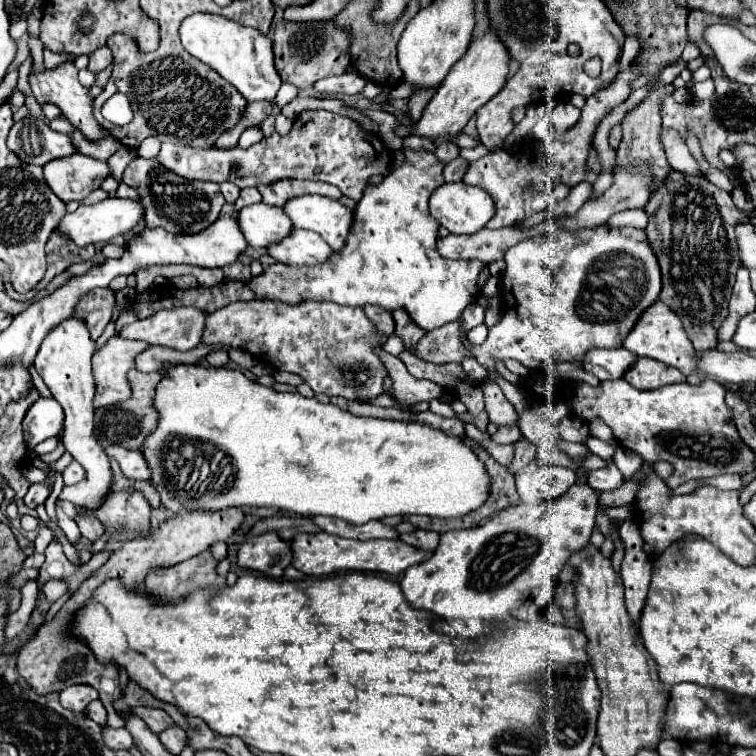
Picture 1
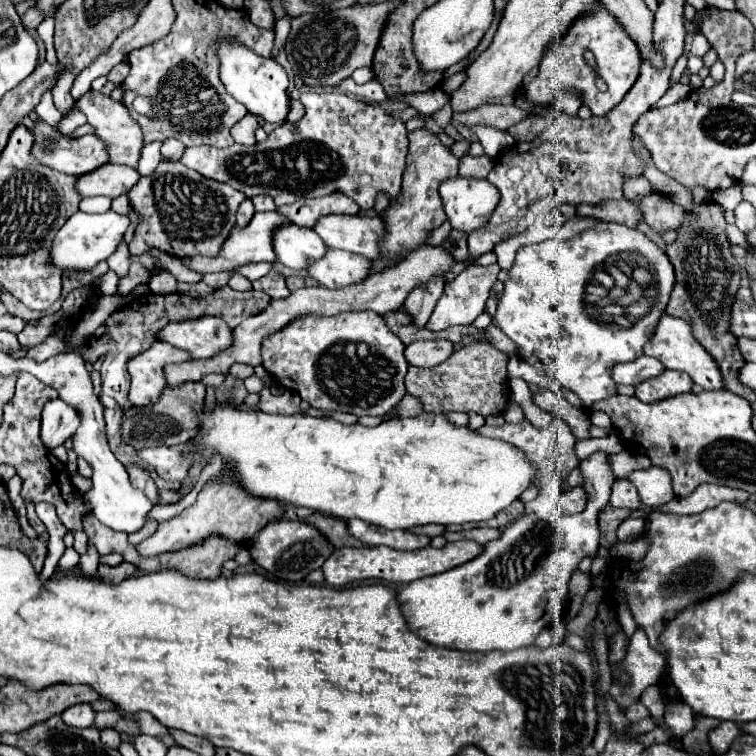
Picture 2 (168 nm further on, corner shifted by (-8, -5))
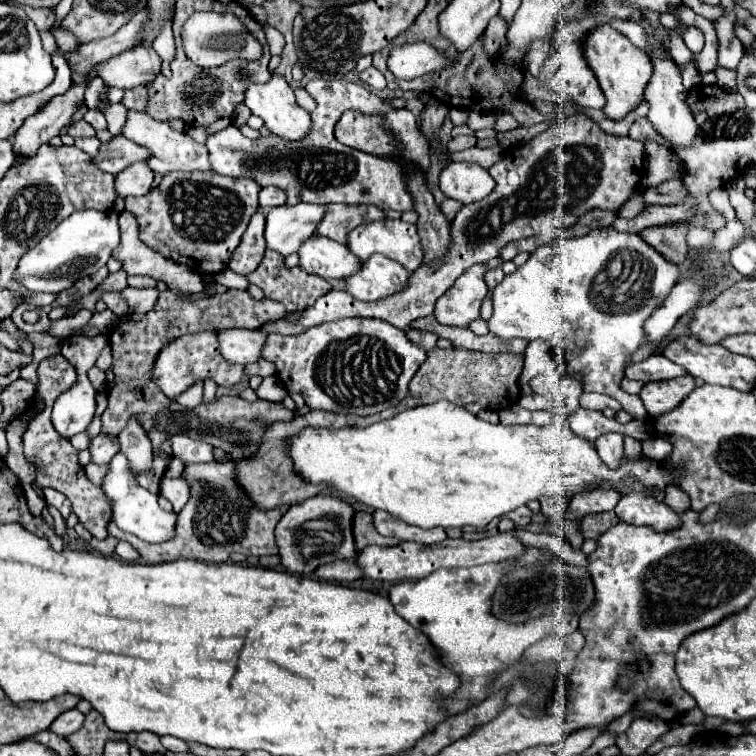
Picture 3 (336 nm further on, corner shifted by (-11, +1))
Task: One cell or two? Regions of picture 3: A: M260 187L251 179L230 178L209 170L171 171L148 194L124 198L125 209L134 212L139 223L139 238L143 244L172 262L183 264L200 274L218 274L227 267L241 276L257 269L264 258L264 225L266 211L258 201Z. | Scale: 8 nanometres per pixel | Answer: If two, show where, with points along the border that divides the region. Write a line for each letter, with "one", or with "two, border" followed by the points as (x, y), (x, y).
A: two, border (259, 204), (250, 215), (240, 240), (226, 263), (228, 266)

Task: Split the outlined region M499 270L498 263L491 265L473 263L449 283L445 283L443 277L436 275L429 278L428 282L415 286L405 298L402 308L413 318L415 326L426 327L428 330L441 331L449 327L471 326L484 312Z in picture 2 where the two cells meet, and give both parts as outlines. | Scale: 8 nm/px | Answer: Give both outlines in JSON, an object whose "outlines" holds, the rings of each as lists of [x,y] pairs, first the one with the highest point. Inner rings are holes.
{"outlines":[[[[473,263],[467,266],[452,282],[445,283],[442,296],[438,299],[425,327],[428,330],[441,331],[449,327],[474,324],[474,321],[484,312],[492,285],[497,281],[499,270],[498,263],[491,265]]],[[[436,275],[429,278],[428,282],[415,286],[407,295],[402,308],[413,318],[415,326],[425,327],[428,323],[438,299],[442,296],[444,286],[443,277]]]]}

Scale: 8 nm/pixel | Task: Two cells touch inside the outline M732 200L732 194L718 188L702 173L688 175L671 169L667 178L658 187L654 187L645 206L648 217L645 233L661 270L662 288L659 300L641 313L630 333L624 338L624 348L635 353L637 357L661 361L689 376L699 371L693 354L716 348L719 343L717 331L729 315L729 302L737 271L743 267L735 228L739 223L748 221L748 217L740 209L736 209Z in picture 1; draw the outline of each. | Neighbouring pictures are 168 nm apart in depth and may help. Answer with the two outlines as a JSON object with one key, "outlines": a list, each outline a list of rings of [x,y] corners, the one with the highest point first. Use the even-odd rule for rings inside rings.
{"outlines":[[[[671,169],[668,176],[658,187],[654,187],[646,203],[648,223],[645,228],[647,241],[656,254],[661,270],[661,292],[659,301],[668,305],[682,321],[684,331],[692,342],[695,354],[716,348],[717,331],[729,315],[729,302],[732,296],[737,271],[743,267],[740,262],[736,225],[748,221],[748,217],[736,209],[732,194],[718,188],[702,173],[688,175],[677,169]]],[[[659,300],[647,307],[641,313],[640,318],[637,318],[634,327],[624,338],[623,346],[631,353],[635,353],[637,357],[661,361],[670,367],[679,369],[687,376],[699,371],[693,356],[694,347],[684,331],[682,321],[672,309],[668,308],[668,305]]]]}

